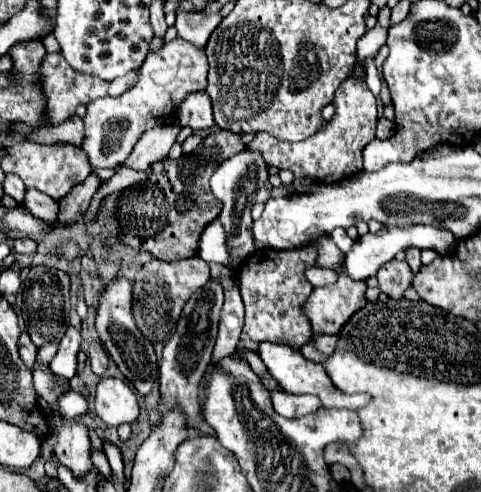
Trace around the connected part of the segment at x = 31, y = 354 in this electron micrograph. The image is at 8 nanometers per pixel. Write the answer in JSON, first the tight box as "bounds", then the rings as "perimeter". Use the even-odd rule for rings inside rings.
{"bounds":[18,331,36,367],"perimeter":[[[26,331],[20,333],[20,343],[18,343],[18,347],[20,347],[20,357],[22,357],[22,361],[24,361],[28,367],[32,367],[34,357],[36,357],[36,345],[32,343],[32,339],[30,339],[30,335],[28,335]]]}

